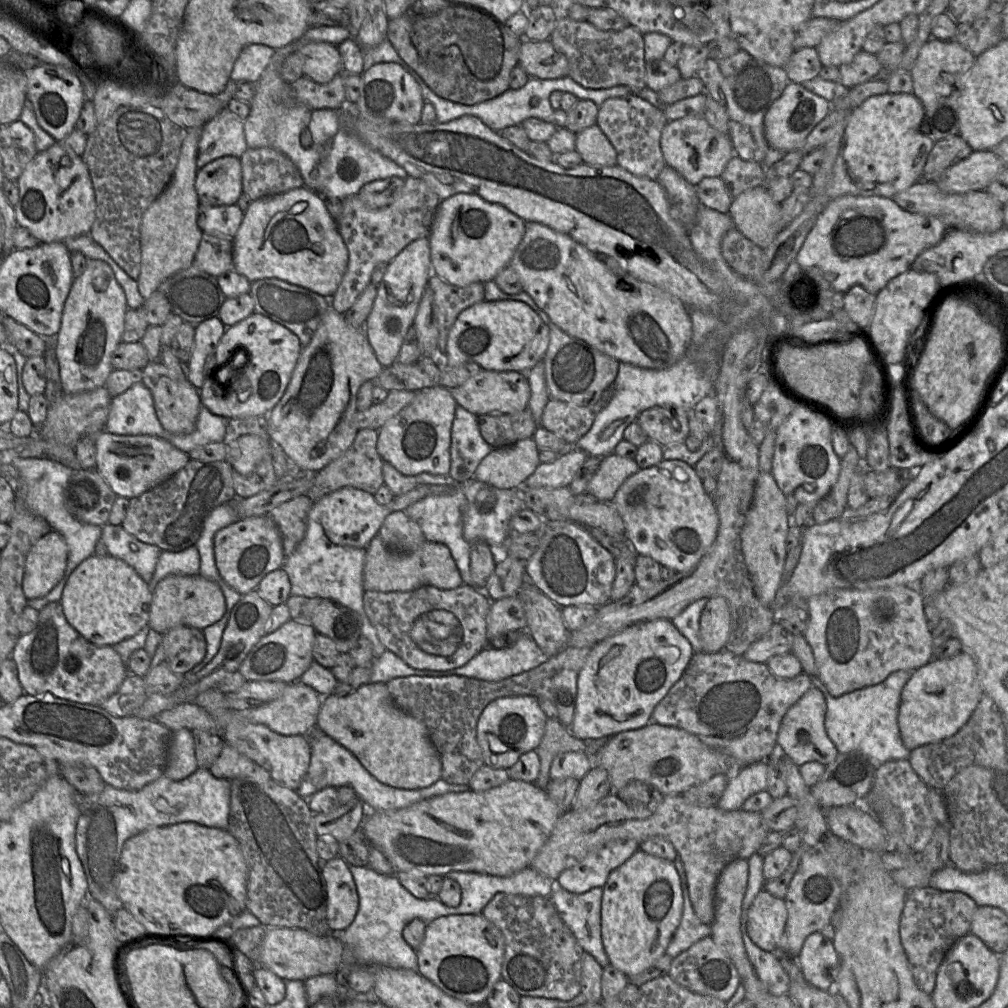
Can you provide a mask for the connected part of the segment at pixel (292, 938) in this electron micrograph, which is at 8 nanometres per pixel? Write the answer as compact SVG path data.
M269 928L261 947L260 964L284 981L300 980L320 975L334 975L345 945L337 936L321 937L304 929Z

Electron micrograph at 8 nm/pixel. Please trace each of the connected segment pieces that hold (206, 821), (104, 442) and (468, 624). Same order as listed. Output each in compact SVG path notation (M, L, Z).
M198 768L182 780L172 780L164 775L135 791L118 789L106 784L99 792L79 797L79 817L76 824L76 852L82 863L88 885L88 894L100 902L112 915L122 907L116 890L116 872L124 843L147 829L173 825L180 822L227 829L230 810L230 780L214 777L208 769Z
M102 430L95 435L87 435L87 436L93 436L95 448L96 448L96 466L95 469L98 471L98 473L106 480L110 488L113 490L113 492L117 496L122 496L128 499L132 499L134 497L137 497L144 492L156 487L157 485L161 484L162 482L166 481L168 478L173 476L176 472L178 472L180 469L182 469L190 460L190 457L187 453L181 451L177 447L175 447L173 444L171 444L169 441L156 437L156 436L149 436L149 435L117 435L107 432L106 430Z
M462 584L454 589L422 586L407 592L365 591L365 613L386 648L419 670L461 667L488 647L487 615L492 600L483 590Z

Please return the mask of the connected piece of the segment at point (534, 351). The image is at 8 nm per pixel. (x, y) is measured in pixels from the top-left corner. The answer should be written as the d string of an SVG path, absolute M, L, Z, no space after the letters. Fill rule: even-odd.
M512 300L482 301L463 310L448 334L446 365L453 368L475 362L491 371L527 373L543 361L550 342L550 330L526 303Z

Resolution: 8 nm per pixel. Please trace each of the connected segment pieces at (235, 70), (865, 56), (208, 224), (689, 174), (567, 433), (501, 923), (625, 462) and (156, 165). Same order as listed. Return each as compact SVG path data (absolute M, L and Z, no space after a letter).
M263 44L247 45L237 57L230 74L230 79L235 82L256 83L274 52L274 48Z
M860 51L853 60L839 67L840 88L850 89L876 78L882 71L882 66L876 55Z
M199 204L197 225L204 233L233 239L243 220L244 212L237 204L210 206Z
M701 115L668 121L661 133L660 147L666 166L676 170L693 186L706 177L720 177L735 155L729 135L713 128Z
M550 399L546 404L540 426L567 442L569 447L592 427L596 414L593 409Z
M497 894L484 907L481 915L497 927L504 937L501 980L520 996L570 1001L581 992L582 956L585 953L570 929L560 918L548 898Z
M609 454L589 481L586 493L599 501L610 502L621 484L638 470L634 459Z
M147 105L119 107L87 135L86 147L81 157L89 171L96 201L95 220L89 234L134 280L138 279L141 268L142 216L170 183L186 134L187 129L170 120L159 107Z

